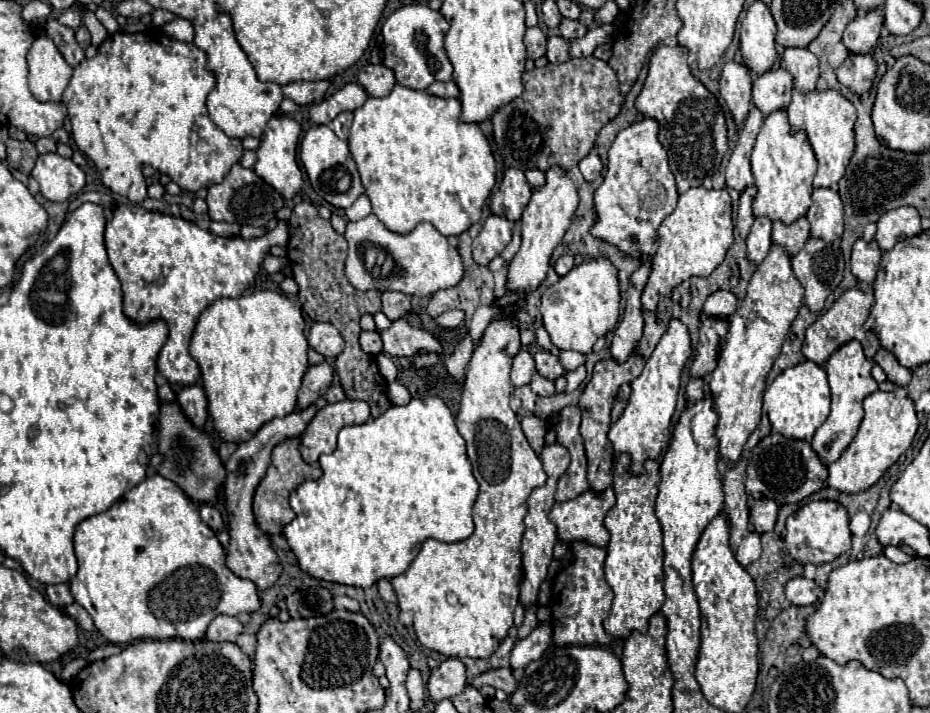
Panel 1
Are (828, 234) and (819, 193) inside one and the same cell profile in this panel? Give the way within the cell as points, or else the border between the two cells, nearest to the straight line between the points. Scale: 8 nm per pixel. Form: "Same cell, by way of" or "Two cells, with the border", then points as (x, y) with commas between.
Same cell, by way of (829, 225)

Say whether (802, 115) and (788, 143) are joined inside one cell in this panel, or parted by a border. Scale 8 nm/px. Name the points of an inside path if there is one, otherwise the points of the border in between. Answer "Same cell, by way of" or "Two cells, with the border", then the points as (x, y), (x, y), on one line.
Two cells, with the border (786, 111), (788, 113), (791, 133), (804, 133), (816, 157), (817, 175), (813, 179), (813, 189)

